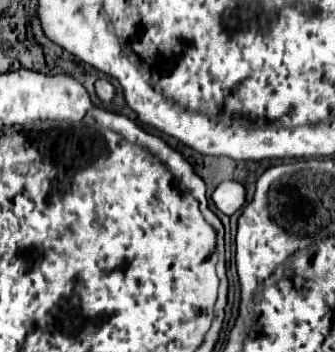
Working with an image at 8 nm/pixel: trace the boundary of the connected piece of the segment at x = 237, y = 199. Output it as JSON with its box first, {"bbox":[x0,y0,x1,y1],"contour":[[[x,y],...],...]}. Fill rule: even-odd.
{"bbox":[213,181,245,215],"contour":[[[223,181],[213,193],[213,203],[221,213],[233,215],[245,203],[245,187],[237,181]]]}

